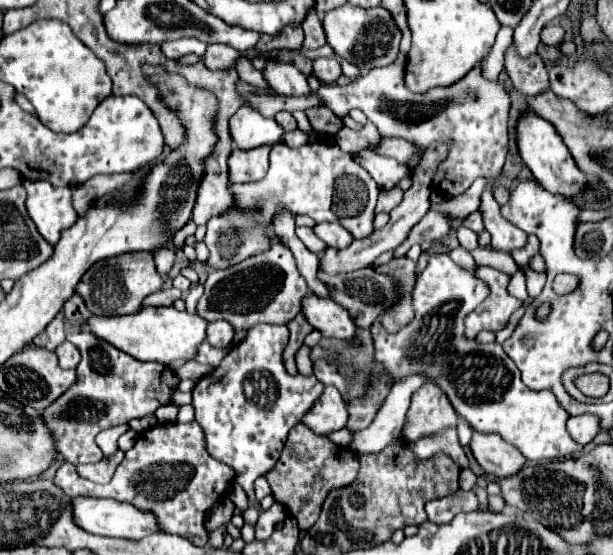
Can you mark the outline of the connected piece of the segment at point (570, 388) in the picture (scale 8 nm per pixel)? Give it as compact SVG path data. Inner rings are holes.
M566 369L566 371L564 371L564 375L562 375L562 383L564 383L566 391L568 391L574 399L578 399L578 401L584 401L584 403L594 403L596 399L586 397L586 395L582 395L582 393L576 389L576 385L574 385L574 377L576 377L576 373L572 373L570 369Z

